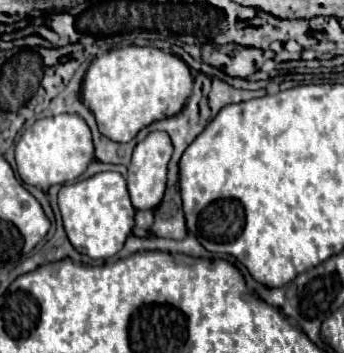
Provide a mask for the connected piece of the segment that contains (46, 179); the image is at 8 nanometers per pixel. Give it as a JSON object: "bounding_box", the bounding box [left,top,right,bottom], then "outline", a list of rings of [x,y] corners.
{"bounding_box":[16,113,94,191],"outline":[[[62,113],[56,117],[38,119],[30,129],[26,129],[16,143],[16,165],[20,179],[28,185],[48,191],[56,183],[66,183],[78,179],[90,161],[94,159],[92,133],[86,121],[72,113]]]}

